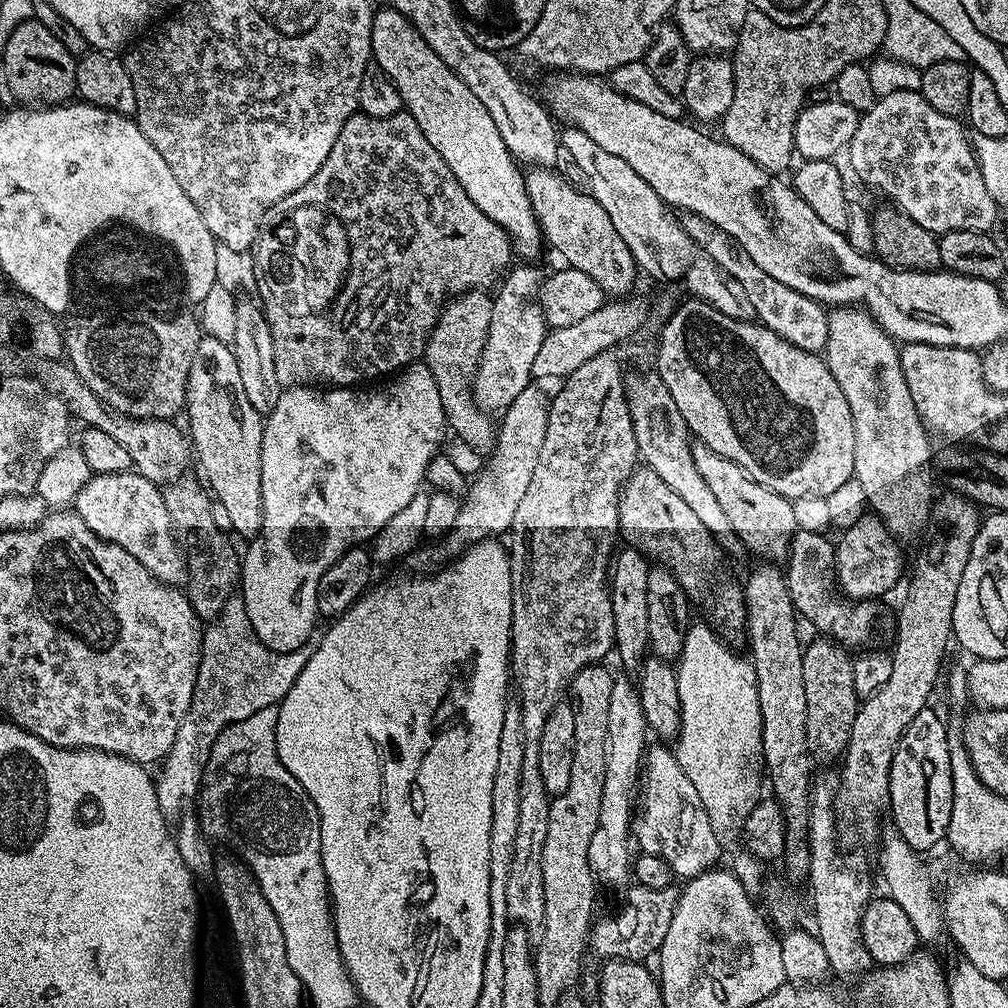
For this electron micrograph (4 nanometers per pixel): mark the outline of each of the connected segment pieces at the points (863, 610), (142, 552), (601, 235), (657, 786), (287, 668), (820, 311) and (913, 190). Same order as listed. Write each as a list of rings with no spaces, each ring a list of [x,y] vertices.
[[[797,530],[792,536],[792,541],[788,547],[788,558],[786,561],[786,579],[789,590],[789,596],[795,611],[807,623],[811,624],[817,633],[823,634],[825,637],[831,638],[837,644],[843,645],[848,650],[876,650],[884,643],[891,641],[894,636],[894,616],[888,613],[886,609],[880,605],[881,601],[876,598],[857,599],[855,603],[851,599],[845,598],[838,594],[837,589],[828,580],[824,580],[824,572],[831,573],[836,562],[836,550],[833,541],[823,532],[811,532],[810,530]]]
[[[135,470],[101,476],[92,474],[76,496],[74,510],[98,538],[122,546],[126,554],[134,554],[134,558],[163,584],[176,586],[185,579],[184,554],[172,531],[164,493],[156,482],[147,480]]]
[[[529,167],[524,172],[524,185],[547,247],[557,248],[567,267],[590,274],[609,297],[620,298],[631,293],[628,291],[638,275],[635,259],[595,198],[588,192],[571,188],[552,168]]]
[[[651,745],[646,752],[644,772],[648,780],[645,779],[640,788],[640,816],[633,819],[632,834],[645,855],[662,856],[671,866],[673,875],[689,880],[717,865],[722,845],[710,826],[698,790],[678,766],[675,753],[665,745],[657,745]]]
[[[243,595],[229,597],[220,613],[204,628],[194,694],[175,731],[174,743],[161,761],[160,774],[154,780],[159,809],[165,820],[177,821],[185,811],[187,798],[197,797],[218,734],[234,721],[242,721],[258,710],[273,707],[284,700],[302,672],[302,666],[310,662],[312,649],[313,645],[308,642],[295,650],[268,648],[258,634],[254,634]]]
[[[691,214],[681,215],[679,221],[686,234],[706,252],[709,258],[716,262],[722,270],[726,270],[732,278],[736,278],[739,285],[746,290],[746,295],[750,298],[751,305],[756,311],[755,319],[759,323],[763,324],[765,328],[774,330],[774,334],[778,334],[786,342],[790,342],[802,350],[817,354],[824,352],[827,344],[829,315],[825,305],[821,304],[819,300],[811,300],[809,296],[798,290],[790,290],[790,286],[782,286],[782,282],[778,282],[778,278],[770,278],[770,274],[766,274],[766,270],[762,270],[762,266],[758,266],[758,262],[754,262],[754,258],[750,258],[750,254],[746,254],[746,250],[742,250],[742,246],[735,238],[726,234],[726,230],[714,226],[714,222]]]
[[[898,90],[879,97],[872,108],[861,115],[858,130],[854,130],[854,138],[846,149],[846,157],[852,163],[858,179],[865,180],[870,187],[889,196],[892,199],[889,201],[914,218],[918,226],[926,226],[926,230],[937,234],[954,230],[991,233],[998,201],[992,197],[990,190],[986,190],[986,182],[982,182],[969,133],[960,123],[955,116],[938,114],[938,110],[934,110],[934,106],[922,98],[920,91]]]

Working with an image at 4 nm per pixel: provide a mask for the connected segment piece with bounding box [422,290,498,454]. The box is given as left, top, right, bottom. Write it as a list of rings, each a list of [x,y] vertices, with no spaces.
[[[484,290],[461,292],[449,299],[432,327],[422,357],[430,374],[434,374],[434,386],[438,386],[438,398],[442,398],[447,427],[451,431],[453,428],[460,440],[466,441],[481,454],[491,453],[495,448],[498,431],[493,417],[476,405],[476,398],[472,395],[472,379],[476,376],[490,330],[491,309],[492,296]]]

